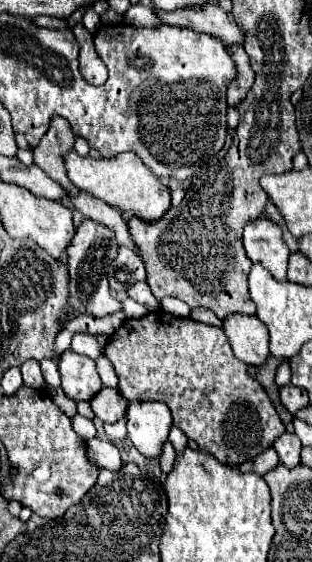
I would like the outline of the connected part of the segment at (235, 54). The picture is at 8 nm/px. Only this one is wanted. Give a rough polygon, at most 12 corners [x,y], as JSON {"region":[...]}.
{"region":[[231,45],[237,77],[227,103],[237,105],[251,89],[255,75],[243,45]]}

